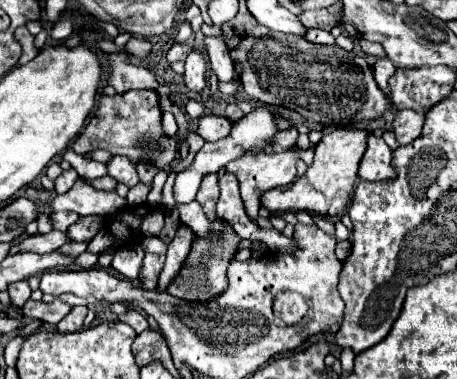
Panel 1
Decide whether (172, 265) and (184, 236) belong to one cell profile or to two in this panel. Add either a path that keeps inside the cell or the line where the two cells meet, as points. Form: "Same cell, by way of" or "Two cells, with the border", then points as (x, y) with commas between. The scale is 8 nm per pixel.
Same cell, by way of (172, 255)

